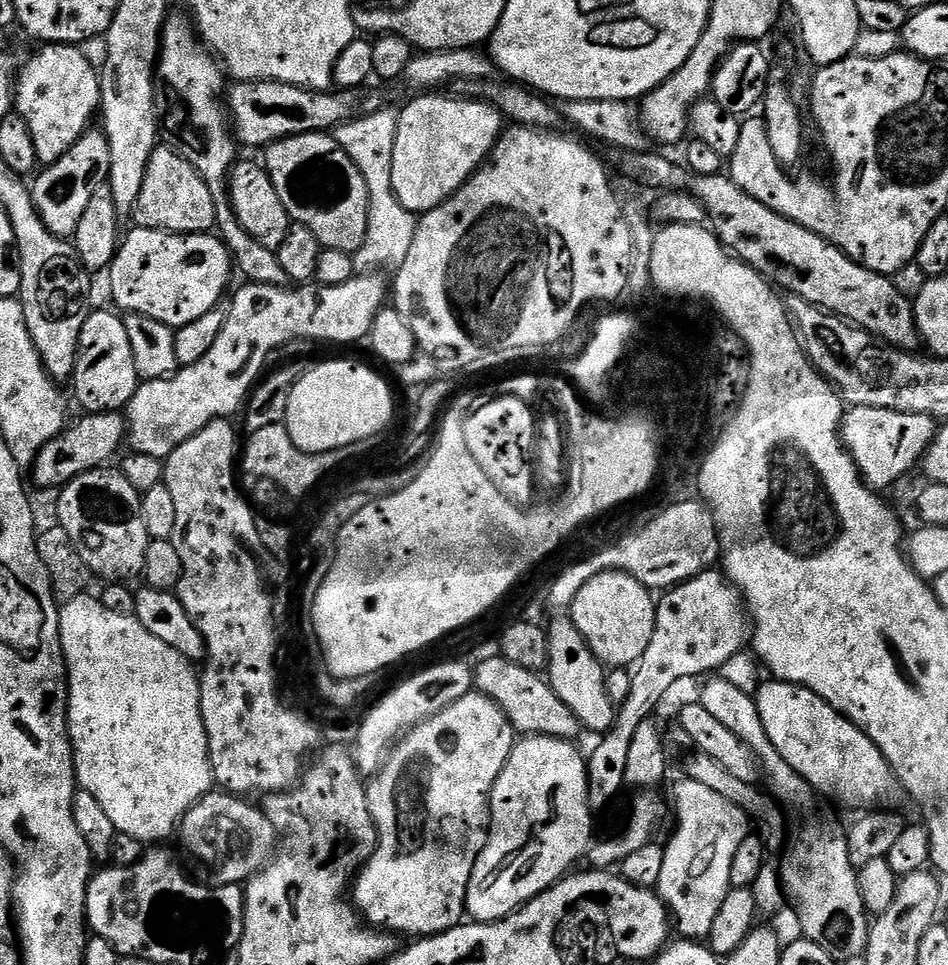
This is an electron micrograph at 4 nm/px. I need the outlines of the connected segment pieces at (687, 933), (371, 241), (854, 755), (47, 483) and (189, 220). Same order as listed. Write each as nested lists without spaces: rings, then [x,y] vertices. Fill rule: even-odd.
[[[680,778],[673,786],[670,808],[676,811],[680,829],[664,848],[658,895],[674,921],[675,931],[677,928],[681,937],[700,942],[710,934],[718,906],[726,902],[733,889],[731,863],[743,840],[750,835],[750,817],[734,802],[722,798],[722,794],[714,794],[710,786],[687,778]]]
[[[385,106],[378,112],[369,112],[357,119],[349,120],[334,132],[342,150],[346,150],[354,166],[358,166],[362,178],[366,178],[368,191],[366,242],[362,242],[362,246],[352,258],[356,271],[360,274],[376,274],[384,270],[380,268],[389,268],[389,270],[399,268],[406,254],[410,254],[410,246],[414,242],[418,223],[417,213],[411,208],[402,206],[402,202],[398,202],[392,181],[392,163],[396,153],[394,138],[397,126],[397,109]]]
[[[775,678],[769,679],[768,681],[761,683],[760,687],[756,689],[754,695],[756,698],[756,705],[758,706],[758,714],[762,718],[762,726],[766,726],[766,734],[770,738],[772,745],[778,750],[778,754],[782,754],[782,758],[791,766],[798,775],[800,775],[809,786],[812,787],[813,792],[819,794],[821,797],[824,796],[828,800],[833,800],[836,804],[845,804],[848,808],[864,808],[860,810],[892,810],[897,807],[896,803],[900,799],[906,796],[906,791],[903,784],[901,784],[899,778],[897,778],[895,772],[893,772],[890,765],[888,765],[888,759],[885,758],[881,752],[876,749],[876,744],[864,731],[856,727],[852,721],[848,720],[843,712],[834,710],[830,705],[824,701],[818,694],[814,694],[812,689],[804,688],[802,685],[789,682],[787,680],[777,680]]]
[[[90,412],[81,417],[77,424],[69,423],[64,431],[46,442],[32,463],[30,475],[38,487],[56,490],[84,472],[103,469],[107,465],[104,463],[114,459],[120,447],[125,447],[128,422],[120,412]]]
[[[157,146],[146,166],[146,178],[142,182],[142,194],[138,194],[134,220],[141,228],[157,228],[173,234],[208,234],[216,226],[216,203],[210,194],[210,186],[202,174],[186,158],[171,146]]]

